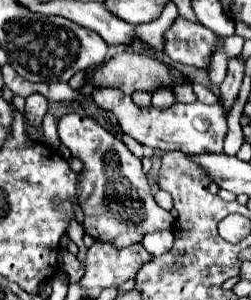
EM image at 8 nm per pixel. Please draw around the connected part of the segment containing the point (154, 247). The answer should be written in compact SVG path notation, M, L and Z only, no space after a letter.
M155 230L143 236L143 246L149 254L159 256L167 250L171 250L173 246L173 232L171 230Z

